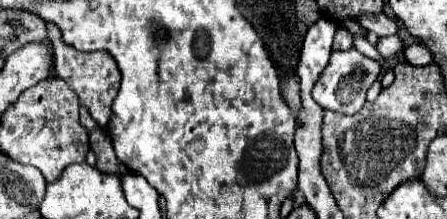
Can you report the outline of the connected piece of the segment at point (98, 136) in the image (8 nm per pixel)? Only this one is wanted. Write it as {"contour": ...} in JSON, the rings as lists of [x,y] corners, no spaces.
{"contour":[[[80,107],[80,123],[86,127],[86,131],[88,131],[88,135],[90,135],[90,147],[92,147],[92,151],[96,153],[96,159],[98,159],[96,167],[98,167],[102,173],[124,175],[128,169],[126,169],[124,163],[118,161],[110,137],[108,137],[106,131],[90,117],[90,113],[84,111],[82,107]]]}

